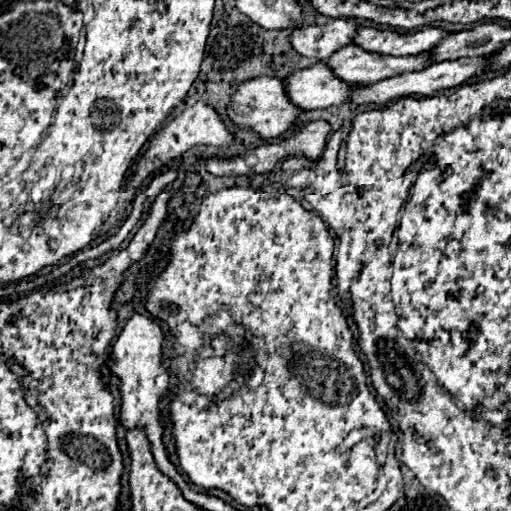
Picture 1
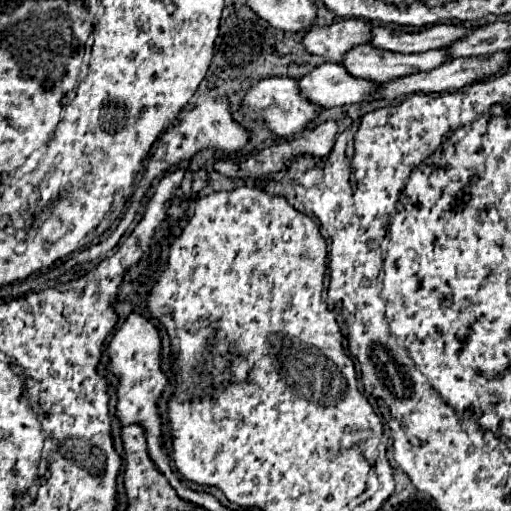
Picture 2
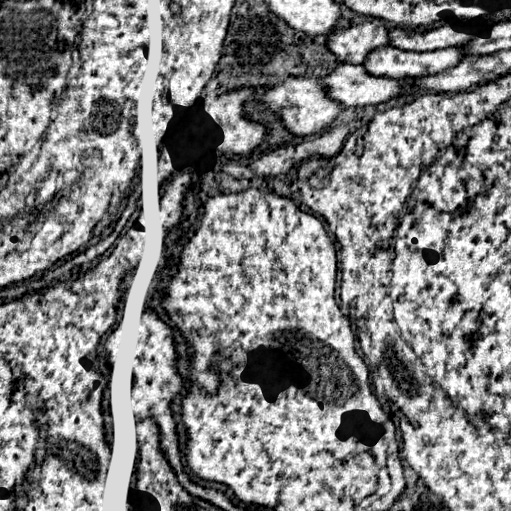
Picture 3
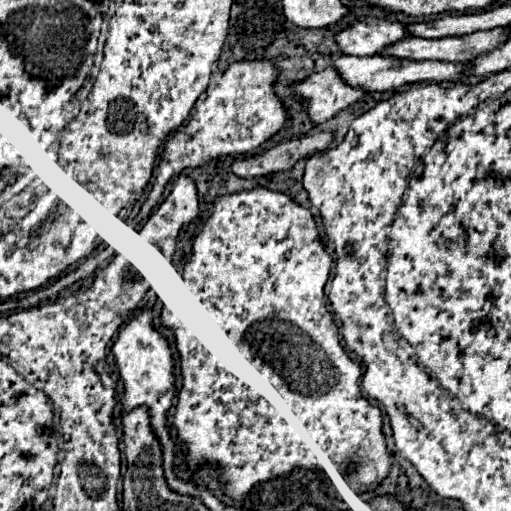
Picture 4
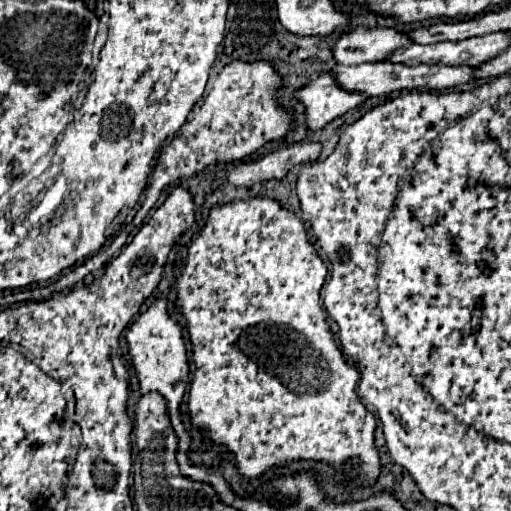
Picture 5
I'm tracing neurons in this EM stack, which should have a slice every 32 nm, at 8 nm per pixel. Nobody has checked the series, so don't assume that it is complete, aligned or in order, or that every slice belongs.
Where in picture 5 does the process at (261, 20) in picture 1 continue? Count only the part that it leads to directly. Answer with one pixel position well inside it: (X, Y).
(304, 8)

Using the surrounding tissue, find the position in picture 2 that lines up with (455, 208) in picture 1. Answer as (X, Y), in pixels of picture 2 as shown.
(448, 209)

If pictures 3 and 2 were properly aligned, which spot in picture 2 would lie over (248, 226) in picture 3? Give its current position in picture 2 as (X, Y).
(240, 226)

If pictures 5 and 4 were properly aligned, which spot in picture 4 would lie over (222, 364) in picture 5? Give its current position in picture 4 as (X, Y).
(214, 372)

